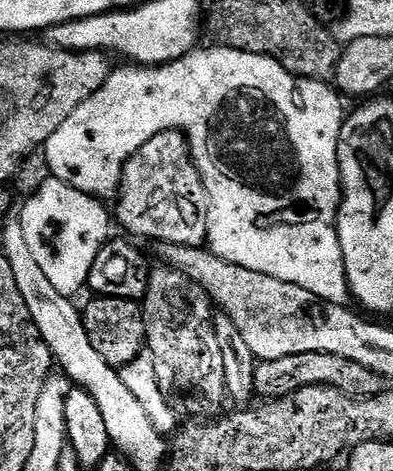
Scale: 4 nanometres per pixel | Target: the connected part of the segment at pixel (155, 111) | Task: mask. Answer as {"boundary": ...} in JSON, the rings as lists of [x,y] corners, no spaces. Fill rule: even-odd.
{"boundary":[[[195,47],[190,53],[186,53],[180,59],[171,61],[168,65],[155,65],[153,67],[126,67],[130,69],[115,68],[110,74],[110,78],[104,83],[104,87],[100,87],[100,91],[96,91],[96,95],[92,95],[88,99],[84,99],[84,103],[80,103],[80,107],[76,107],[76,111],[72,111],[72,115],[68,115],[68,119],[64,119],[64,123],[60,123],[60,127],[56,127],[56,131],[52,131],[52,135],[46,140],[44,152],[46,154],[46,162],[50,168],[50,175],[56,179],[60,179],[64,183],[68,183],[68,187],[76,187],[76,191],[84,191],[88,195],[99,199],[113,198],[118,192],[118,186],[122,183],[122,168],[128,163],[128,159],[132,155],[136,155],[136,151],[140,151],[140,147],[144,147],[144,143],[148,143],[148,139],[152,139],[156,135],[160,135],[169,129],[177,129],[183,134],[187,145],[190,147],[190,158],[194,160],[194,165],[198,169],[198,174],[202,177],[202,182],[206,188],[206,195],[210,207],[210,235],[211,242],[218,241],[216,252],[220,259],[224,259],[228,263],[236,263],[240,267],[248,267],[248,271],[260,271],[264,275],[272,275],[272,279],[280,279],[284,283],[292,283],[296,287],[304,287],[304,291],[312,291],[312,295],[316,295],[319,301],[325,301],[327,305],[346,305],[351,300],[350,284],[346,278],[346,268],[344,267],[344,259],[342,252],[338,246],[338,206],[342,203],[342,176],[340,175],[340,167],[338,166],[338,140],[340,139],[340,131],[342,130],[342,122],[344,120],[344,112],[342,113],[343,98],[340,96],[337,88],[331,87],[324,81],[313,81],[307,77],[296,77],[289,73],[287,69],[276,59],[267,57],[265,53],[249,53],[248,51],[236,51],[225,47],[213,47],[214,49],[202,49],[203,47]]]}

